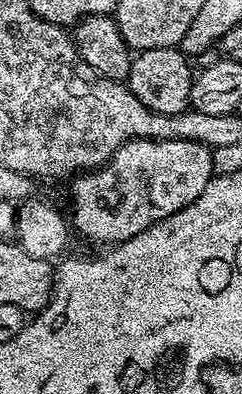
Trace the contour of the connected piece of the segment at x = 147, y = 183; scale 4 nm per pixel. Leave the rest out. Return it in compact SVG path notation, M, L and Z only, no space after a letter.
M134 138L132 141L122 144L122 148L118 148L118 152L114 152L114 156L109 162L105 162L103 166L96 167L95 170L89 170L81 173L79 176L73 177L72 182L72 218L70 216L70 226L73 231L76 230L84 238L89 238L92 242L108 242L104 244L115 244L117 242L125 242L134 236L138 236L138 232L146 232L146 228L150 228L150 224L158 224L158 220L166 220L166 216L174 216L174 212L178 212L182 208L186 208L186 204L190 204L194 200L198 200L198 196L206 188L206 184L211 182L214 177L214 154L209 147L198 144L194 140L162 140L161 138Z

